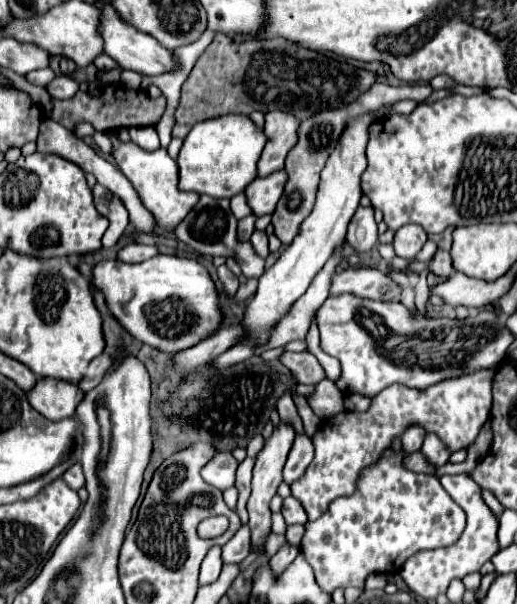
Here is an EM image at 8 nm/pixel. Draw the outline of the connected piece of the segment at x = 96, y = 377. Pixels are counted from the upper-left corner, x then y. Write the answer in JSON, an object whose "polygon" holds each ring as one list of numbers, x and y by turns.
{"polygon":[[101,354,101,356,93,358,91,364,89,364,89,372,83,378,83,382,79,384,79,388,85,390,85,392,93,390,103,380,103,376,109,372,109,368,113,366,113,362,115,362,115,358,109,356,109,354]]}

